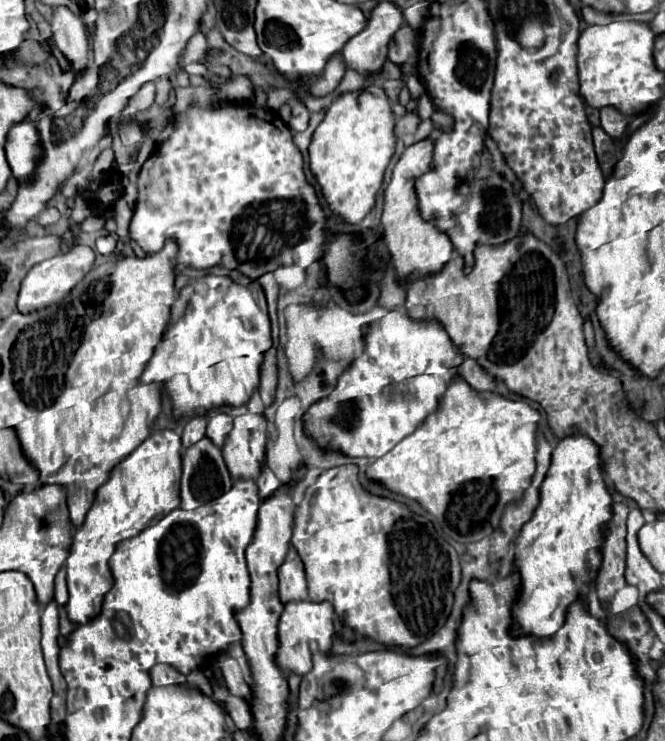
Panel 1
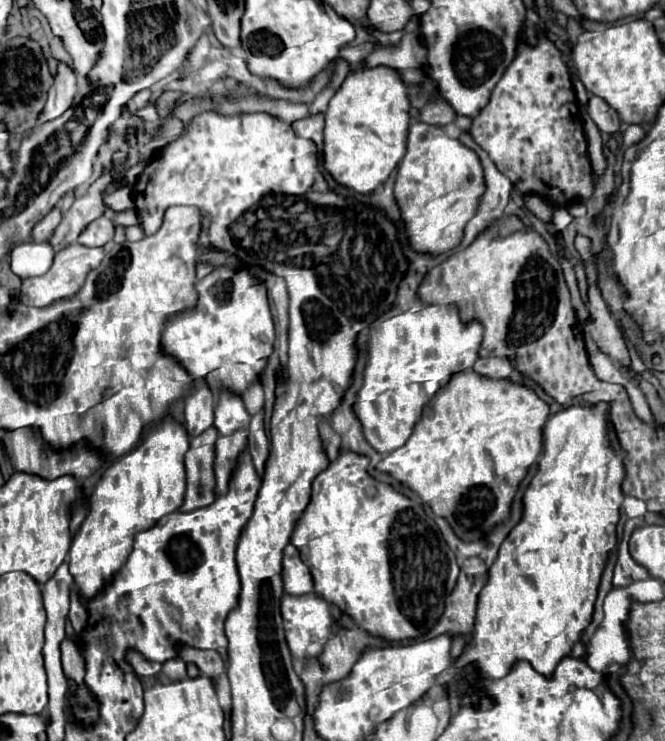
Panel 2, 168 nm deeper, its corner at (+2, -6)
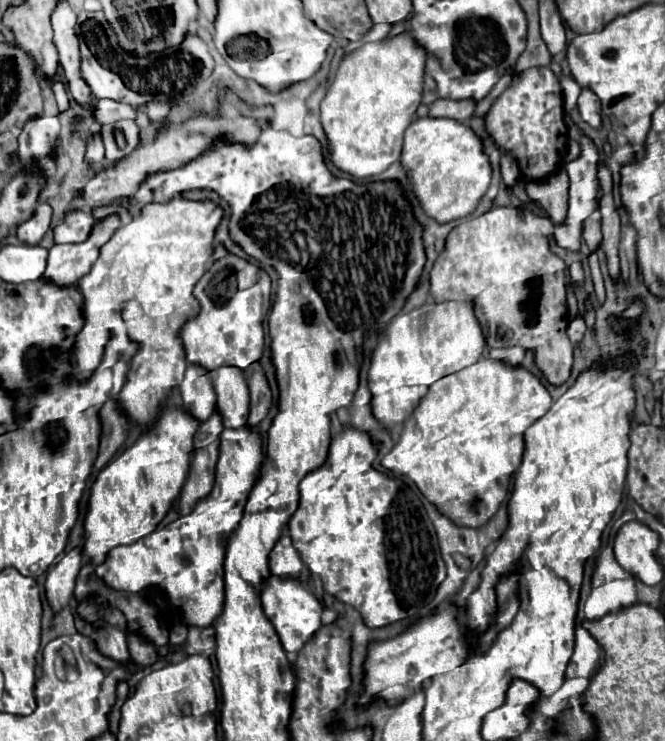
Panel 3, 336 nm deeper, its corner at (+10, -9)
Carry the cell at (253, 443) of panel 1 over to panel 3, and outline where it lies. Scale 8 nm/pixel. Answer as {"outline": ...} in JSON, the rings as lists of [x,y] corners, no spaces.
{"outline":[[[218,441],[210,443],[204,449],[196,449],[192,457],[192,467],[190,467],[190,477],[186,485],[182,487],[182,495],[178,499],[178,513],[188,515],[194,505],[204,499],[212,485],[214,485],[214,469],[218,461]]]}

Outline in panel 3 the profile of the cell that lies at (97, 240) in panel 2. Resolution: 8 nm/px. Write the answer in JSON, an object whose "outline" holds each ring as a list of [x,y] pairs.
{"outline":[[[70,209],[60,225],[54,227],[54,243],[78,243],[86,241],[94,227],[94,217],[88,209]]]}

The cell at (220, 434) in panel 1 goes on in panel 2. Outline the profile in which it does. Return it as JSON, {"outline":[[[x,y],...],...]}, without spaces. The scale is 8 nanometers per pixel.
{"outline":[[[222,390],[218,408],[214,414],[214,428],[218,430],[218,434],[226,436],[226,434],[232,434],[234,430],[248,428],[248,424],[250,424],[250,416],[248,416],[240,396]]]}

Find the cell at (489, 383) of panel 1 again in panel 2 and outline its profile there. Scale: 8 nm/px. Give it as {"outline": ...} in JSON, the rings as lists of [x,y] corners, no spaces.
{"outline":[[[478,358],[474,362],[472,370],[480,376],[486,376],[492,380],[502,380],[502,378],[508,378],[508,374],[512,372],[512,366],[506,358]]]}

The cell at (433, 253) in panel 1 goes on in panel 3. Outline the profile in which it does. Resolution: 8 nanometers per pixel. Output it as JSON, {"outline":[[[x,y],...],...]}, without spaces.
{"outline":[[[422,117],[412,121],[404,135],[400,161],[414,183],[414,193],[424,211],[438,223],[468,217],[492,179],[492,165],[484,153],[482,139],[466,123],[448,117]]]}

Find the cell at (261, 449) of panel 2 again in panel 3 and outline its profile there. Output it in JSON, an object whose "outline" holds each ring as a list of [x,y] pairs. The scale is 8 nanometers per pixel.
{"outline":[[[262,369],[254,371],[250,377],[250,417],[248,425],[256,427],[266,415],[272,405],[272,391],[268,385],[268,379]]]}

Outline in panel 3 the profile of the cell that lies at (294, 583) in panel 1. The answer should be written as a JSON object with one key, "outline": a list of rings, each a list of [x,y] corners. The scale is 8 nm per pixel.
{"outline":[[[284,533],[274,549],[270,551],[270,571],[278,577],[298,577],[302,569],[302,561],[298,551],[292,547],[292,539],[288,533]]]}

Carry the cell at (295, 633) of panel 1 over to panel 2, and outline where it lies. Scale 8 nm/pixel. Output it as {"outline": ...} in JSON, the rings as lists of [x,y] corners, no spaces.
{"outline":[[[314,592],[304,594],[304,596],[284,594],[282,596],[282,618],[284,618],[284,632],[286,632],[286,642],[288,642],[292,658],[294,660],[318,658],[324,650],[326,640],[332,634],[332,616],[330,616],[328,602]]]}

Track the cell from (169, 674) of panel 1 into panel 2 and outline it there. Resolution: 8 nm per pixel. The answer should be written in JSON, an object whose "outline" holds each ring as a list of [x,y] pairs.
{"outline":[[[130,652],[130,654],[128,654],[128,662],[134,666],[134,672],[136,672],[140,678],[154,678],[154,680],[160,678],[162,666],[160,666],[158,662],[146,662],[138,652]]]}

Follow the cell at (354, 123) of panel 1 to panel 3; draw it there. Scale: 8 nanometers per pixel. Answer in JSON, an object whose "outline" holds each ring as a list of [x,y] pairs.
{"outline":[[[410,31],[394,35],[390,39],[364,43],[352,53],[344,55],[336,71],[334,83],[330,85],[320,111],[322,127],[330,139],[332,161],[338,169],[350,173],[352,177],[376,177],[386,171],[402,155],[404,131],[412,123],[418,105],[422,103],[422,87],[426,73],[426,49],[416,43]]]}

